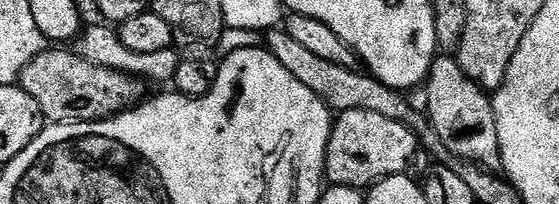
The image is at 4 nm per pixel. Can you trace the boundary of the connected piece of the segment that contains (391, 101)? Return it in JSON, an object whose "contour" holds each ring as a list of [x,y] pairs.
{"contour":[[[283,27],[268,30],[264,34],[263,41],[269,53],[275,55],[275,59],[279,63],[283,63],[283,67],[287,67],[287,71],[291,71],[291,75],[295,75],[295,79],[299,79],[299,83],[303,83],[303,87],[315,91],[315,95],[319,95],[319,99],[323,99],[330,110],[336,111],[338,114],[347,111],[375,111],[375,115],[395,119],[395,123],[403,123],[413,130],[417,134],[420,144],[434,158],[445,159],[450,156],[447,147],[430,126],[426,114],[424,112],[416,113],[412,103],[405,98],[408,96],[404,92],[387,87],[381,81],[376,81],[368,72],[339,67],[335,63],[327,63],[327,59],[319,59],[319,55],[306,51],[299,42],[291,39],[291,35],[287,35],[287,31]]]}

